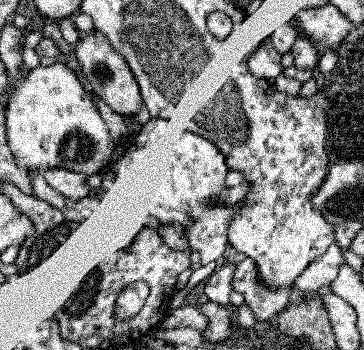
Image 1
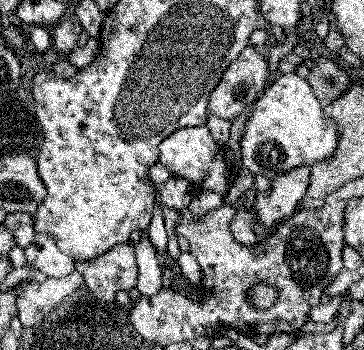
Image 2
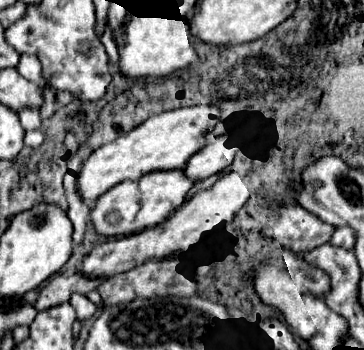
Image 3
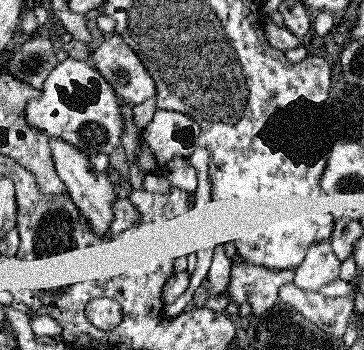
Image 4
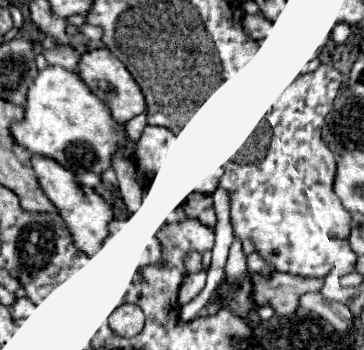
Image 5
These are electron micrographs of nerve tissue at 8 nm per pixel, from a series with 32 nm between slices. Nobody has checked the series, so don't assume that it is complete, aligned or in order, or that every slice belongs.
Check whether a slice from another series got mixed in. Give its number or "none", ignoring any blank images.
3

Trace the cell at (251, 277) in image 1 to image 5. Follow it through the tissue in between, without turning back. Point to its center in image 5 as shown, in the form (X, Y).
(282, 292)

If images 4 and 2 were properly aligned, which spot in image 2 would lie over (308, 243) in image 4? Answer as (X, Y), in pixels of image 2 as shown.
(56, 234)

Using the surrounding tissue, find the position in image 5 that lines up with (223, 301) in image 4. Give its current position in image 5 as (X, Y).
(241, 305)

